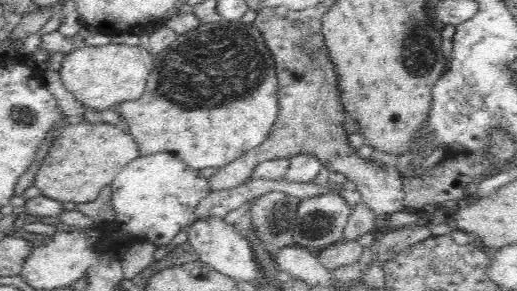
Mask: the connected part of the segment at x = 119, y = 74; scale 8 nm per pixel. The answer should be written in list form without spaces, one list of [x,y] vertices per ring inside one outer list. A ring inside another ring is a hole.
[[[145,43],[138,46],[127,44],[105,44],[105,46],[78,45],[76,50],[65,55],[61,64],[60,77],[85,108],[104,111],[119,106],[125,100],[139,100],[145,92],[147,76],[153,68],[154,55]]]

